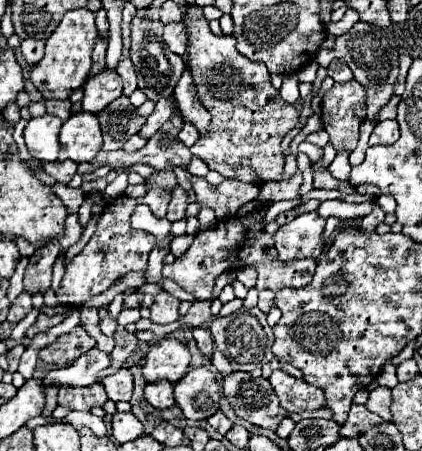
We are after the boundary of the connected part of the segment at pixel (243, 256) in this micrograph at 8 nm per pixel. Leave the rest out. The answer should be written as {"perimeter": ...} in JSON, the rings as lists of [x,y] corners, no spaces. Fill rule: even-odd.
{"perimeter":[[[262,207],[256,213],[248,213],[244,217],[232,217],[228,221],[216,223],[216,227],[198,231],[190,249],[174,263],[166,265],[162,275],[166,279],[174,279],[184,291],[194,295],[196,299],[210,299],[218,275],[246,265],[254,265],[258,269],[260,289],[270,289],[276,293],[284,287],[298,289],[308,285],[314,277],[316,261],[314,259],[300,259],[300,261],[286,261],[286,263],[278,261],[272,237],[264,231],[264,207]]]}

